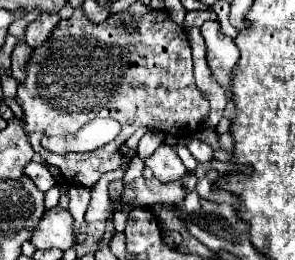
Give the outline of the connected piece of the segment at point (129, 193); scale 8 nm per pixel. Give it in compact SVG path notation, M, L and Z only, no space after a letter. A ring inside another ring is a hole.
M187 174L185 178L171 182L171 184L161 184L155 178L137 178L133 182L125 182L123 192L119 200L111 202L111 216L117 210L123 210L125 206L149 206L149 204L177 204L179 200L185 198L187 192L195 190L197 178L195 174Z

